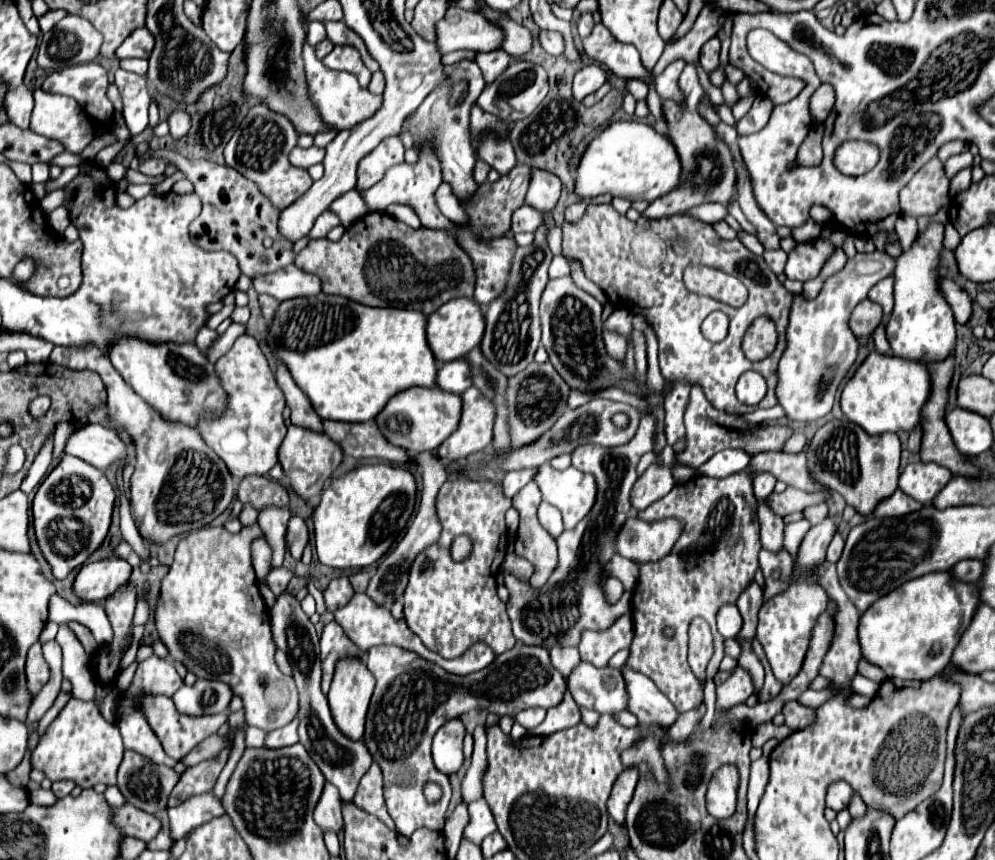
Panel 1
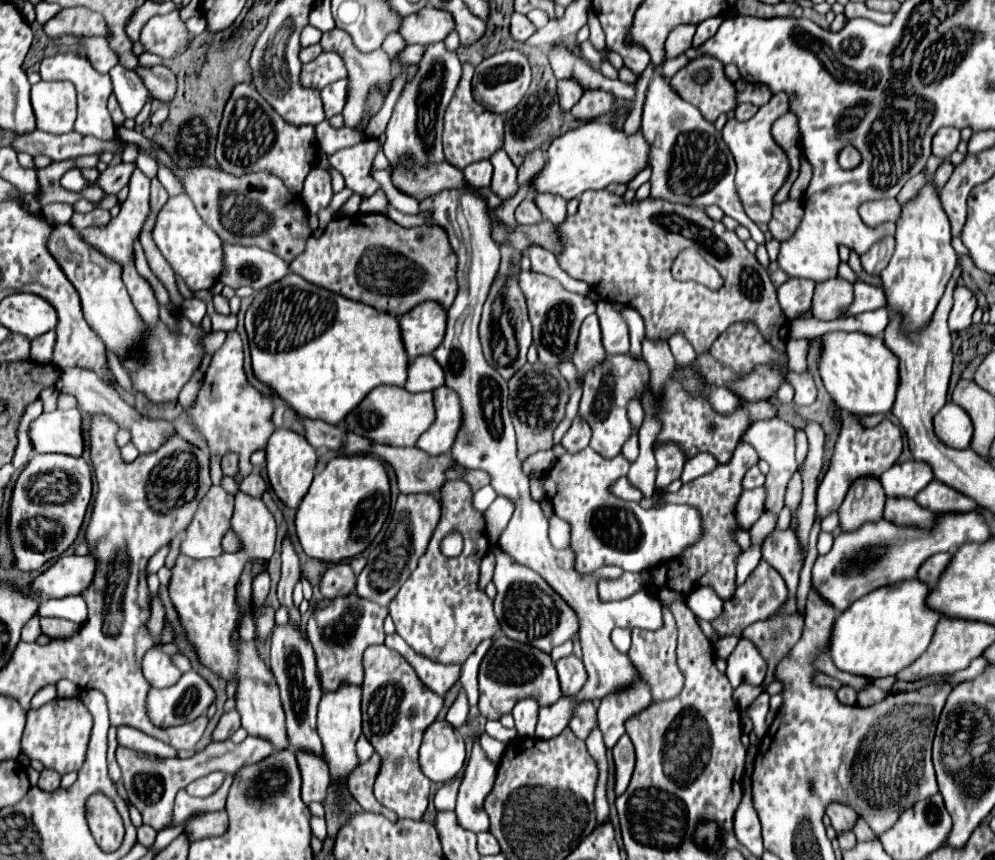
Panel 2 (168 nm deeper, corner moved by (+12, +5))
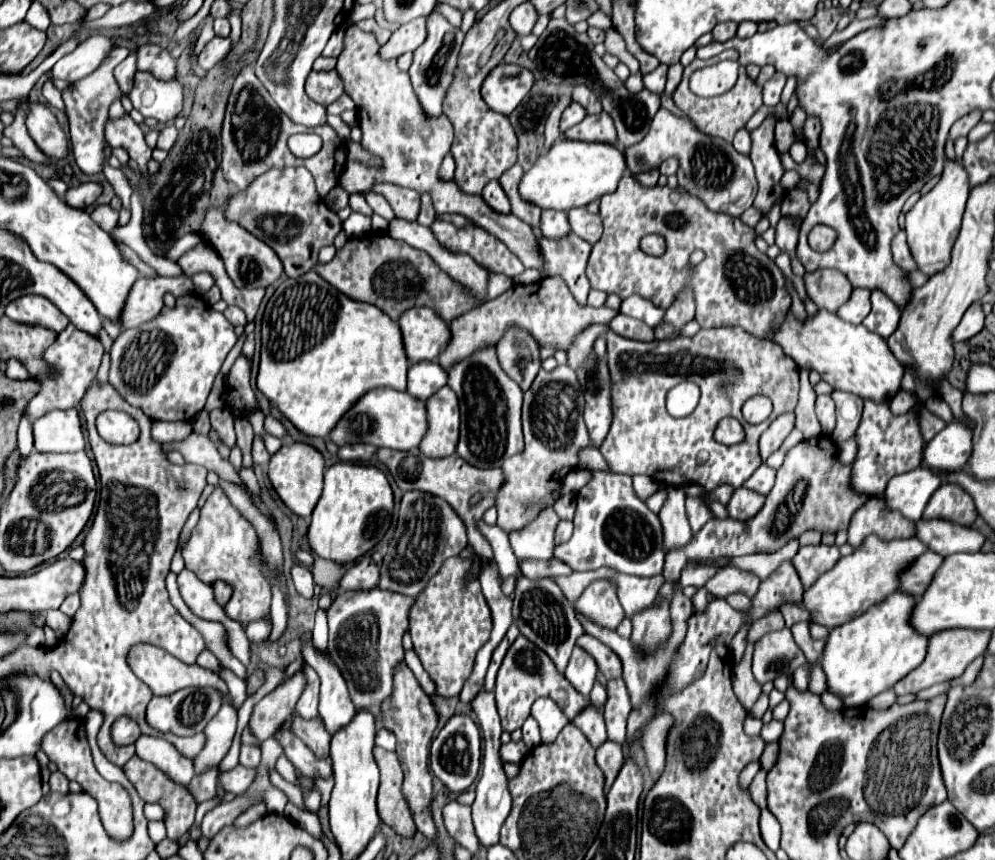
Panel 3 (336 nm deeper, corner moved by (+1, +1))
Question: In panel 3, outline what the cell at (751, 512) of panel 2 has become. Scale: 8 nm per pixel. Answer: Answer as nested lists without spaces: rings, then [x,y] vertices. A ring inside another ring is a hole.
[[[739,487],[733,491],[733,497],[729,499],[729,505],[727,505],[729,517],[737,521],[749,521],[751,517],[755,517],[755,513],[759,513],[759,509],[763,507],[763,501],[765,501],[765,495],[755,493],[747,487]]]

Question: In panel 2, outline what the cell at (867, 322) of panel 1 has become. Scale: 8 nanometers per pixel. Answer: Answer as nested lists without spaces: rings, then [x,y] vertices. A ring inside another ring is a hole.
[[[842,277],[816,283],[812,299],[812,315],[824,321],[842,317],[846,305],[852,303],[852,285]]]

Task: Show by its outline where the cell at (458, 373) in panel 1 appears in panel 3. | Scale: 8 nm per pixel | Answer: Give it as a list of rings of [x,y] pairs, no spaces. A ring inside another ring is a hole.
[[[421,361],[409,367],[407,391],[411,391],[413,397],[425,401],[443,385],[447,385],[447,371],[441,365],[437,365],[437,361]]]

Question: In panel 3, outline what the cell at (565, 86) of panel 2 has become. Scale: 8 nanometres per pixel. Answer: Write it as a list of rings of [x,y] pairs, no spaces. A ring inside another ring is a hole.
[[[571,101],[571,105],[563,111],[561,115],[561,133],[565,133],[569,127],[573,127],[575,123],[583,121],[583,117],[587,115],[587,111],[583,109],[583,105],[579,105],[577,101]]]

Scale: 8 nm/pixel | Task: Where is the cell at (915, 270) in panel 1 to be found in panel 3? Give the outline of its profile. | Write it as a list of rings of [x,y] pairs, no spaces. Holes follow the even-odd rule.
[[[947,161],[939,183],[927,195],[923,195],[905,215],[907,245],[911,249],[913,261],[917,263],[917,269],[927,277],[933,277],[951,263],[951,249],[961,229],[961,217],[965,211],[967,197],[969,197],[969,181],[961,161]]]

